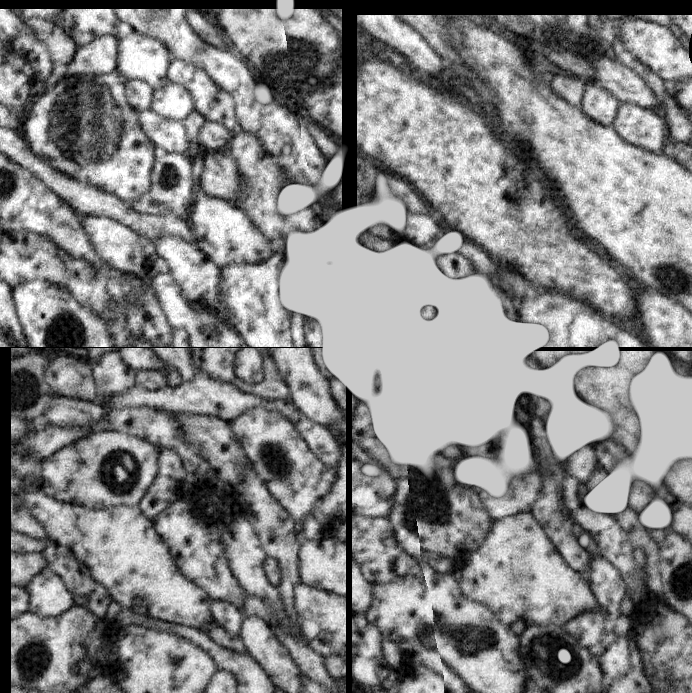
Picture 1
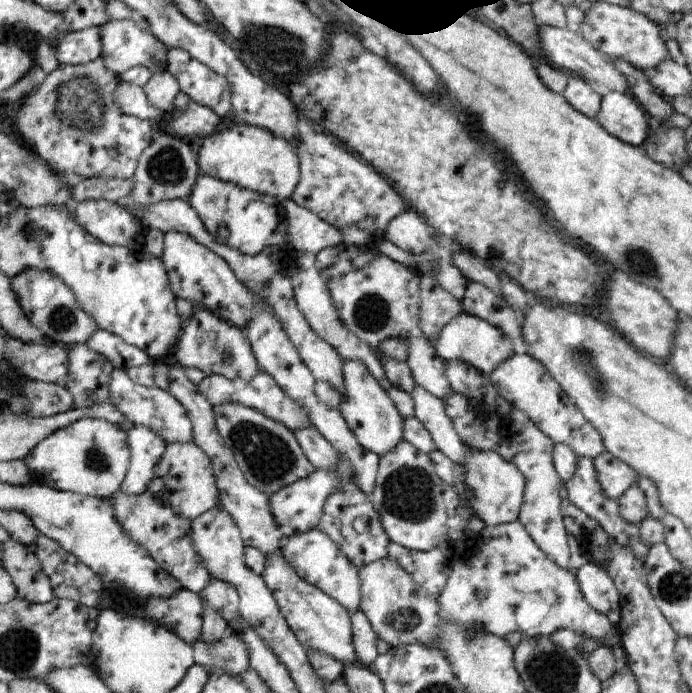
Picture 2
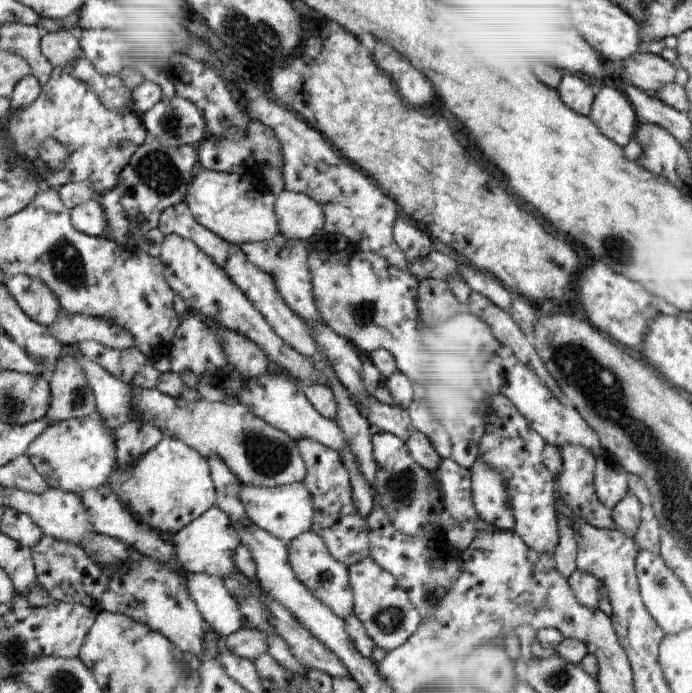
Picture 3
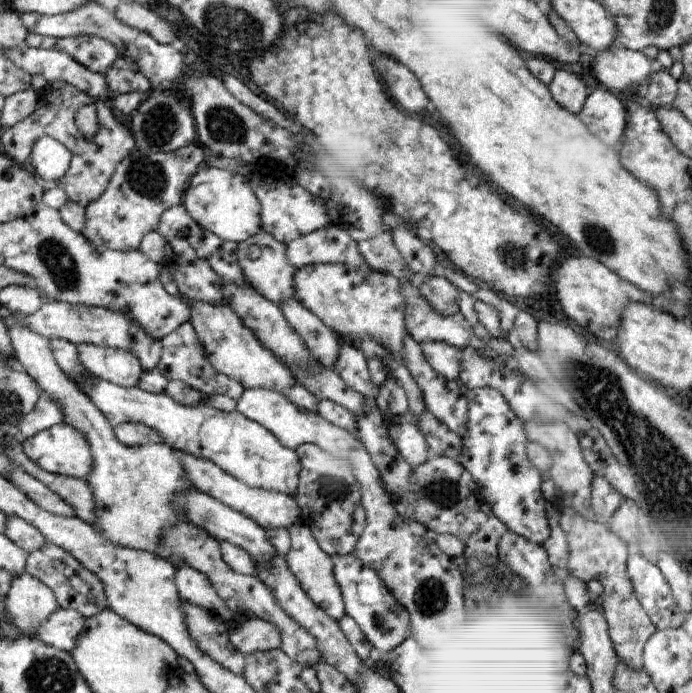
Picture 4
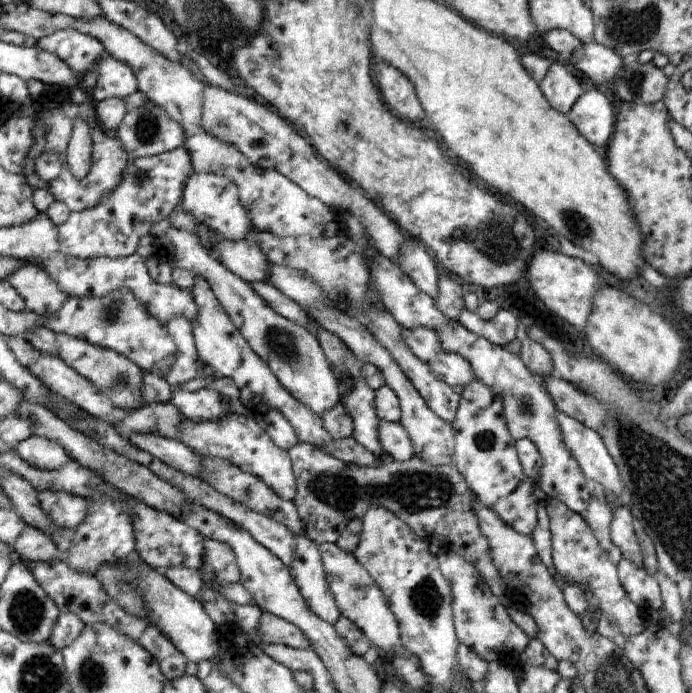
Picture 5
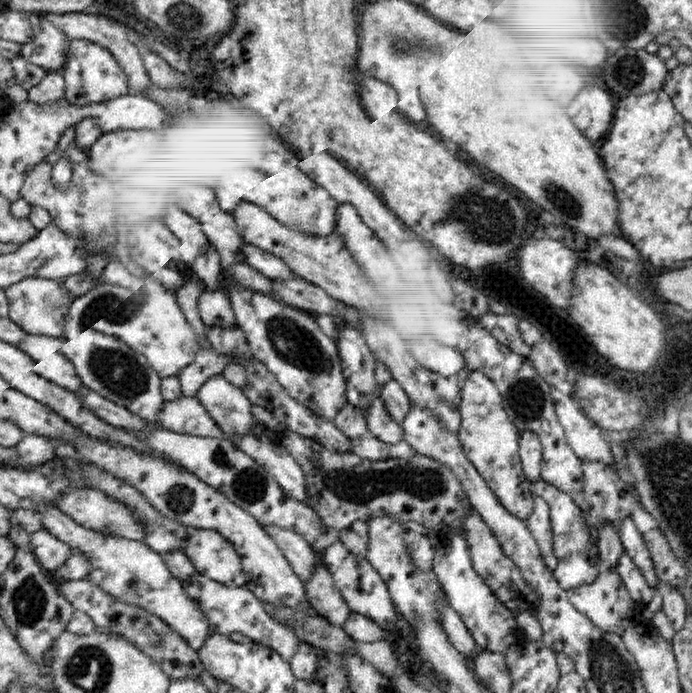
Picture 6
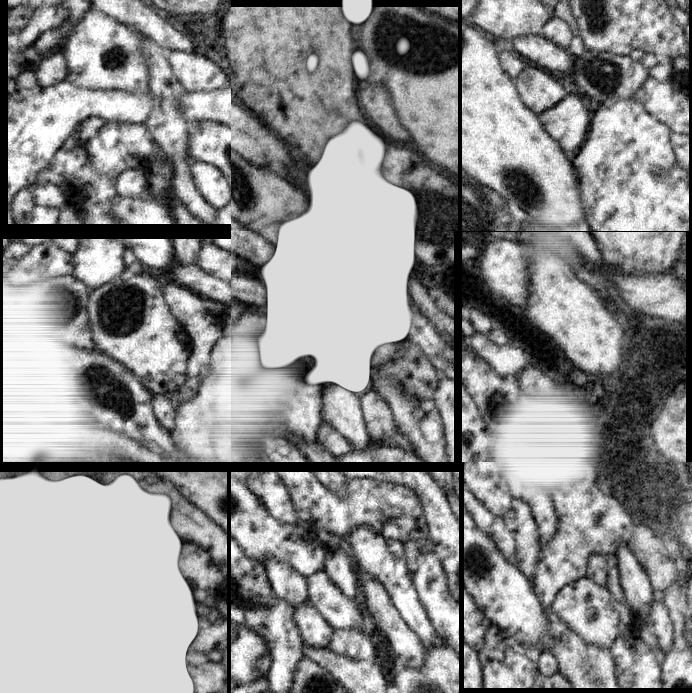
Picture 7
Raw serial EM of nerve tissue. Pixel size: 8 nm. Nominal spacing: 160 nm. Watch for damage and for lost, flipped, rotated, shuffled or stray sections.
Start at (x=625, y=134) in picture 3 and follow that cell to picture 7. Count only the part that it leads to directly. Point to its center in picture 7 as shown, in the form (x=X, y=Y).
(x=568, y=122)

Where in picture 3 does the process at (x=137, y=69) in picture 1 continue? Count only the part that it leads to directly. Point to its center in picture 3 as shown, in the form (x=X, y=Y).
(x=109, y=52)

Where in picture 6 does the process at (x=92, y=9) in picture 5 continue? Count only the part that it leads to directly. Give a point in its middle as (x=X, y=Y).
(x=113, y=36)

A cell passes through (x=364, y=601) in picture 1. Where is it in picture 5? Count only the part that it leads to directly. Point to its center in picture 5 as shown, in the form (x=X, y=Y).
(x=308, y=569)

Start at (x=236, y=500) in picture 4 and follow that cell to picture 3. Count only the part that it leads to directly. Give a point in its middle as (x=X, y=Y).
(x=287, y=512)

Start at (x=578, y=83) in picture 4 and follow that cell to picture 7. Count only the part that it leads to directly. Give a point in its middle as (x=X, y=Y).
(x=540, y=92)

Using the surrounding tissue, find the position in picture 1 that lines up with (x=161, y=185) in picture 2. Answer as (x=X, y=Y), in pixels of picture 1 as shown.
(x=159, y=203)

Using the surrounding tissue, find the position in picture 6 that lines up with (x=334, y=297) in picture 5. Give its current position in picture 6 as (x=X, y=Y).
(x=344, y=289)

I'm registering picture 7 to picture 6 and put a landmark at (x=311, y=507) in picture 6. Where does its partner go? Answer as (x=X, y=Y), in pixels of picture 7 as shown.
(x=298, y=525)

